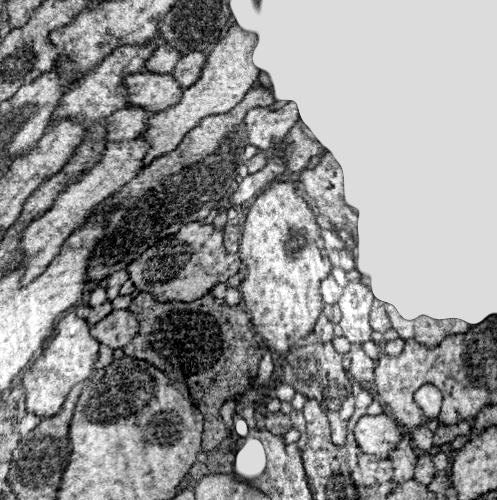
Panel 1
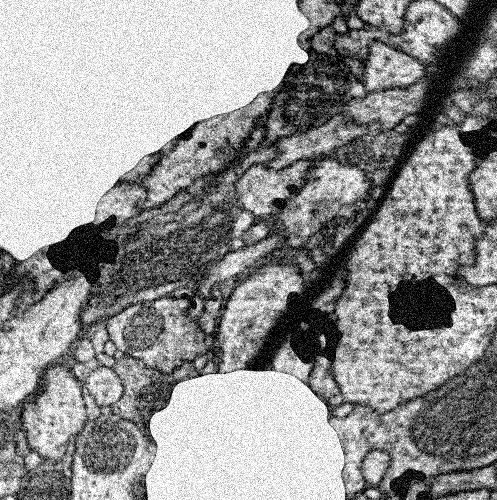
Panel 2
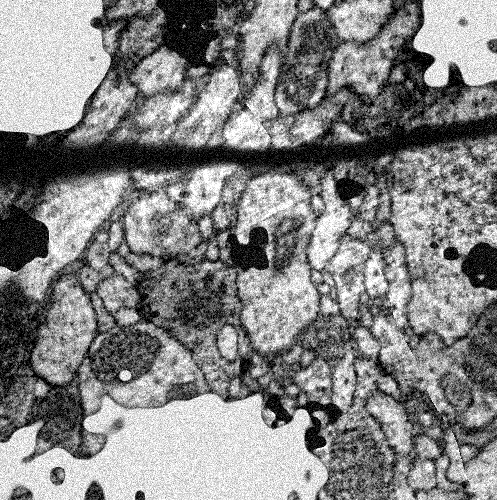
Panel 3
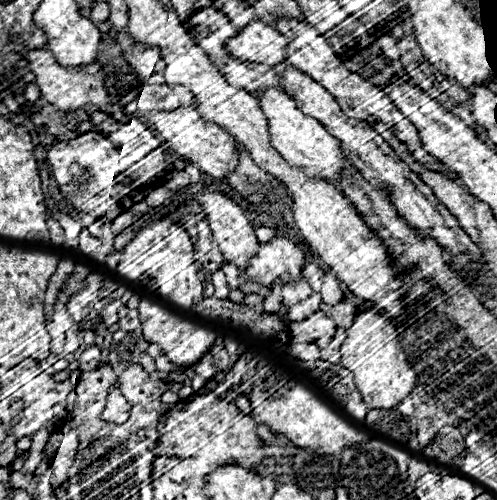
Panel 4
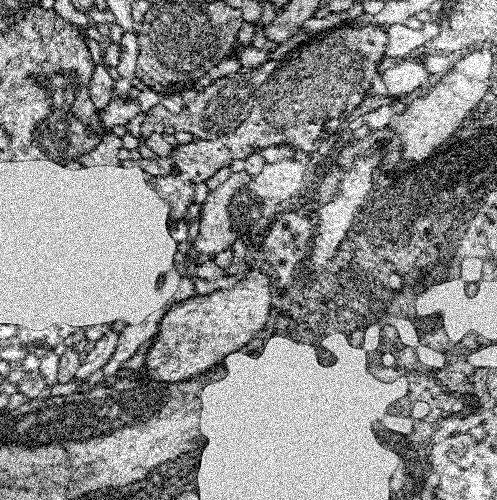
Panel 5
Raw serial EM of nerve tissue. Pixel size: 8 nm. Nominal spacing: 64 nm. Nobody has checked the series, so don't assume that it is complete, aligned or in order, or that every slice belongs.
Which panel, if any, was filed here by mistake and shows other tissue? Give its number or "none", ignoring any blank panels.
5

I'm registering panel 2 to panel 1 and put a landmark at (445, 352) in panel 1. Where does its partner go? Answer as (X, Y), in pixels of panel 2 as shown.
(398, 418)

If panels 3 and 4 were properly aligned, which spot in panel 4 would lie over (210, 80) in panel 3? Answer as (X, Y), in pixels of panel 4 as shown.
(216, 72)

